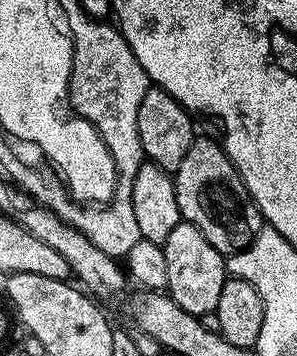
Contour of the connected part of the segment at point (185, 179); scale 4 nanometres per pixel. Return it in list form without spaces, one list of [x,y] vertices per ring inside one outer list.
[[[195,139],[189,146],[189,154],[185,154],[181,166],[173,173],[173,179],[180,217],[188,224],[197,225],[201,234],[209,238],[209,246],[216,248],[225,258],[246,253],[251,243],[257,238],[257,234],[265,226],[265,221],[261,210],[253,202],[241,174],[225,154],[222,143],[218,139]]]

